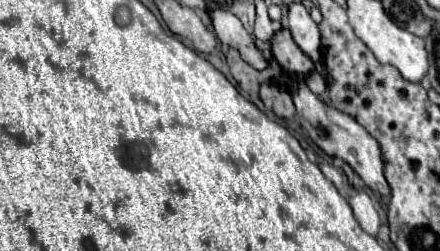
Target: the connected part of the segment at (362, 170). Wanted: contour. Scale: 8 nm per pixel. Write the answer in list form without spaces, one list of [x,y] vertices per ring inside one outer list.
[[[304,82],[296,84],[292,88],[292,98],[294,98],[294,104],[296,104],[300,124],[308,132],[312,142],[316,146],[320,146],[326,154],[338,156],[344,162],[348,162],[358,172],[358,176],[364,180],[366,186],[380,192],[382,196],[388,196],[390,186],[388,186],[388,180],[384,176],[386,162],[384,162],[384,156],[382,156],[382,150],[380,150],[380,144],[376,142],[376,138],[372,138],[352,116],[348,116],[348,114],[344,114],[344,112],[340,112],[336,108],[326,106],[316,94],[310,92],[310,88]]]

